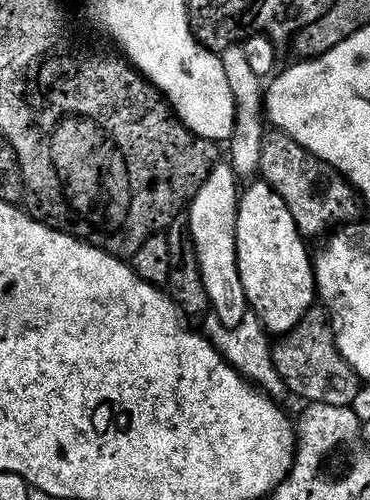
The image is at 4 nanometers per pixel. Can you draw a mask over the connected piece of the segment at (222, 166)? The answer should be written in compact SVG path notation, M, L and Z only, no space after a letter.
M225 160L218 162L187 210L187 225L193 235L193 243L197 245L197 262L201 265L209 306L216 318L230 328L238 326L250 313L237 267L237 181L239 175L230 163Z

